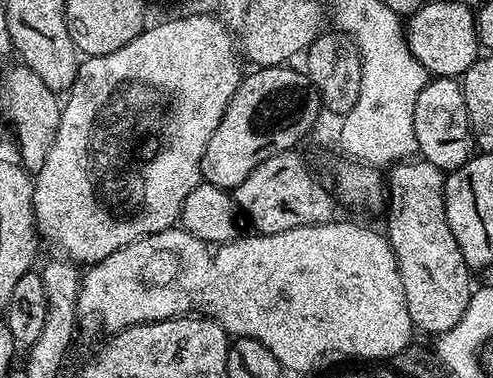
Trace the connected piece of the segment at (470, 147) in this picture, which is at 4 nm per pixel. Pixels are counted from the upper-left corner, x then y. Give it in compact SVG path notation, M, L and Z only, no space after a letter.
M449 76L428 79L421 94L417 94L417 106L413 106L413 134L417 134L418 155L433 166L454 170L471 159L477 145L471 132L465 94L458 79Z

